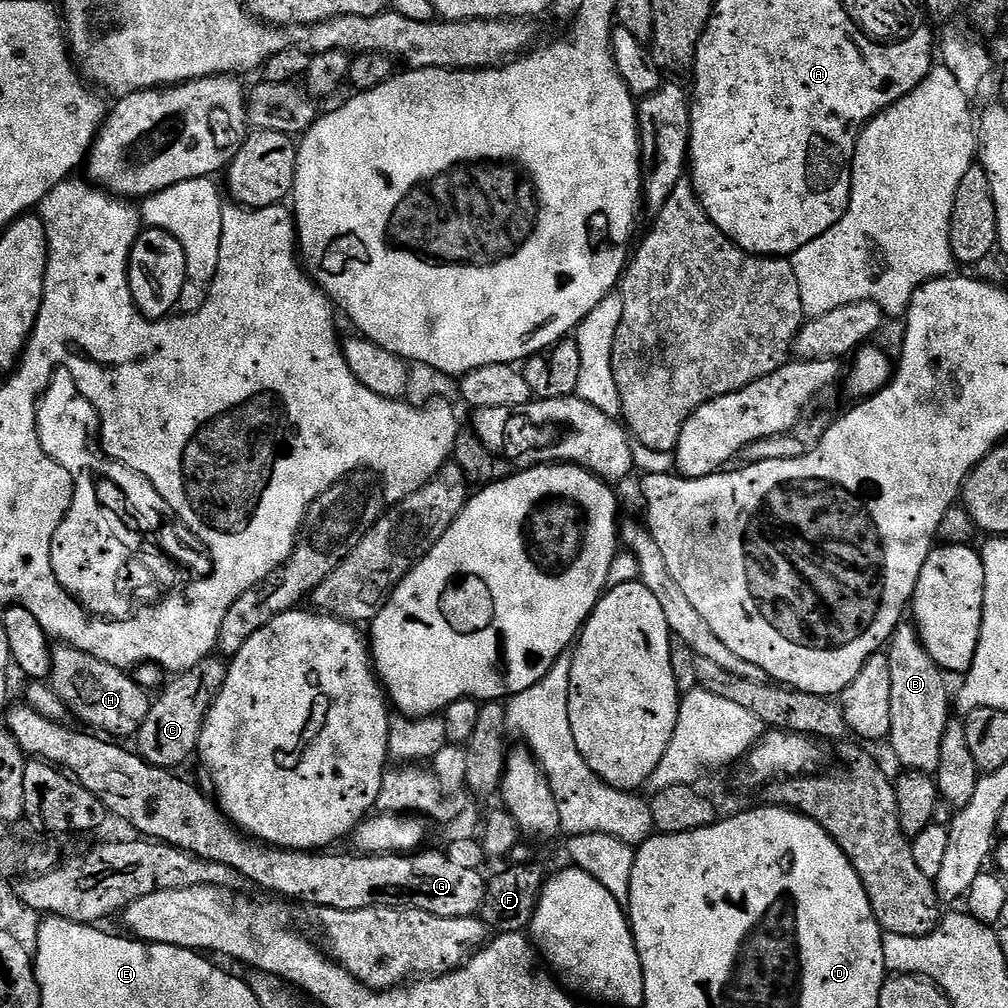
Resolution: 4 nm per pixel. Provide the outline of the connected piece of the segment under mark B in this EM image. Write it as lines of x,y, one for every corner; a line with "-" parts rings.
901,622
896,627
892,639
886,648
890,662
890,730
887,743
892,744
892,752
904,763
905,769
913,772
935,773
938,766
938,754
942,748
942,734
948,721
948,688
944,685
945,673
930,658
930,654
920,642
920,633
911,623

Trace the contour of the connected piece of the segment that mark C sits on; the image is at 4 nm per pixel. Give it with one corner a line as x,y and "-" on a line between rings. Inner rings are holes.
213,654
193,668
187,668
185,672
169,679
172,681
165,686
164,693
152,700
152,708
146,714
146,722
142,722
134,740
139,755
143,756
147,764
176,770
179,769
179,764
197,755
204,720
208,716
210,706
216,701
222,682
226,682
227,673
228,664
219,655

